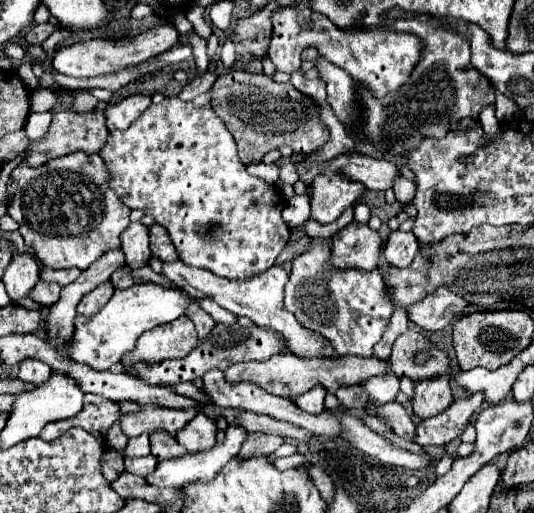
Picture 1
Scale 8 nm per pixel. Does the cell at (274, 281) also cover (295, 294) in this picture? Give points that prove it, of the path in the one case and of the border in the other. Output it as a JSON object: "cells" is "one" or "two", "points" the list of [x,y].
{"cells":"two","points":[[288,270],[289,280],[286,282],[284,294],[286,310],[289,310],[296,316],[298,322],[305,329],[317,333],[323,339]]}

